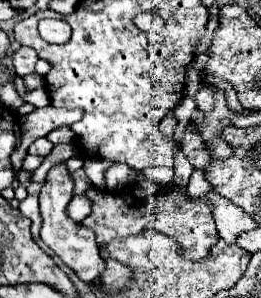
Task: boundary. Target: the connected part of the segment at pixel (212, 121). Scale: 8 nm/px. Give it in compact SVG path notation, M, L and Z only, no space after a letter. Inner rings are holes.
M216 89L214 109L210 113L200 113L196 109L196 113L194 113L194 119L198 121L198 125L194 129L198 129L198 133L202 135L208 151L216 157L230 157L232 155L232 149L228 149L228 145L220 139L220 131L230 125L230 121L228 121L230 113L232 111L226 107L224 93L218 91L218 89Z

